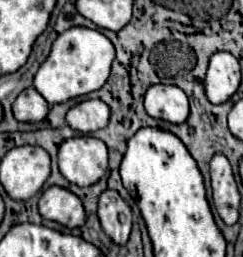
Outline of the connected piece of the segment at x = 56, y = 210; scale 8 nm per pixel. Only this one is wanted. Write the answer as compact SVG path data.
M49 186L41 194L39 214L67 228L77 228L85 224L85 210L83 210L81 200L73 192L61 186Z

